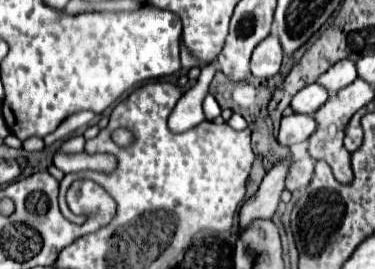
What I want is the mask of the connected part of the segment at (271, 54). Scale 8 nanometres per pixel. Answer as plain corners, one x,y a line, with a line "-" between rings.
268,35
268,39
264,39
264,43
260,43
252,53
250,71
254,77
274,77
280,71
280,63
282,63
280,41
278,37

